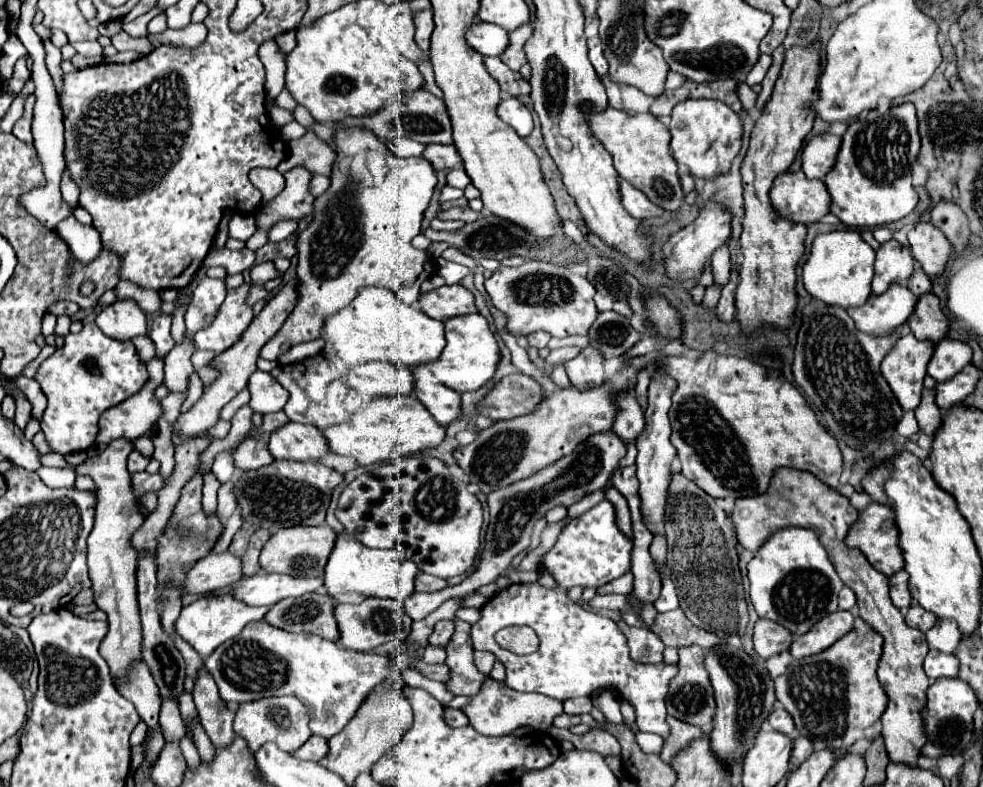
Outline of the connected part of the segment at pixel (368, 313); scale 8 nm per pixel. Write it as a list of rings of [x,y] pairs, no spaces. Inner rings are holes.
[[[377,287],[361,289],[345,309],[329,315],[325,319],[323,333],[325,339],[333,345],[335,353],[345,361],[347,371],[349,367],[365,361],[391,361],[411,367],[437,359],[445,347],[443,321],[427,317],[423,311],[397,301],[393,291]]]

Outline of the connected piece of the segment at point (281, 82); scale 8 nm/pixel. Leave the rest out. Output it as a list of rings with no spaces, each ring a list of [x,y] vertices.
[[[267,41],[259,49],[259,57],[267,73],[267,81],[265,81],[267,95],[275,99],[285,87],[285,55],[279,51],[275,41]]]

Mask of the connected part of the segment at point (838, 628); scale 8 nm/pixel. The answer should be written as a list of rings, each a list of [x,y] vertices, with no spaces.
[[[839,609],[817,621],[817,625],[813,625],[813,629],[809,629],[805,635],[795,637],[789,647],[789,653],[795,659],[817,655],[827,647],[831,647],[837,639],[841,639],[851,629],[853,629],[853,615],[849,611]]]

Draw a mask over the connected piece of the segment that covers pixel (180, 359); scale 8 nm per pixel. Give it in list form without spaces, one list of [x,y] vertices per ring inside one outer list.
[[[183,335],[183,341],[175,345],[165,357],[165,385],[175,391],[187,391],[187,377],[193,373],[191,355],[195,353],[195,341]]]

